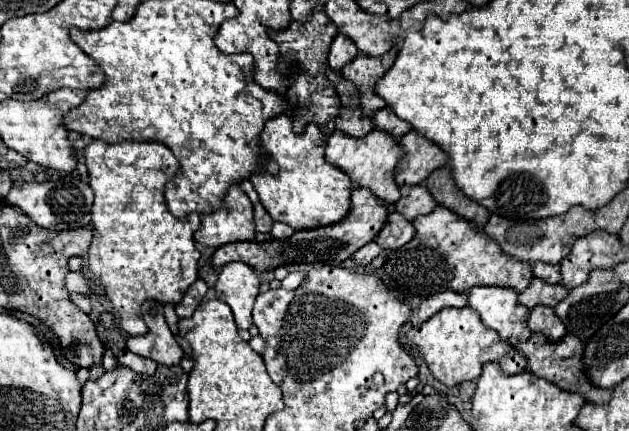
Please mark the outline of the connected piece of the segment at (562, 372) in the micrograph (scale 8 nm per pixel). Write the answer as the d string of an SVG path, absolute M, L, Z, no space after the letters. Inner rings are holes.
M531 334L529 340L509 340L509 346L515 348L519 354L523 354L527 358L527 368L525 368L527 372L553 382L557 388L561 388L565 392L573 392L573 394L585 396L585 402L591 402L591 404L597 404L597 406L609 402L613 390L599 390L599 388L591 386L591 382L583 376L581 356L583 356L583 346L585 344L579 338L567 334L567 336L563 336L563 340L559 340L555 344L549 344L545 340L545 336ZM577 346L579 346L579 350L577 350Z

